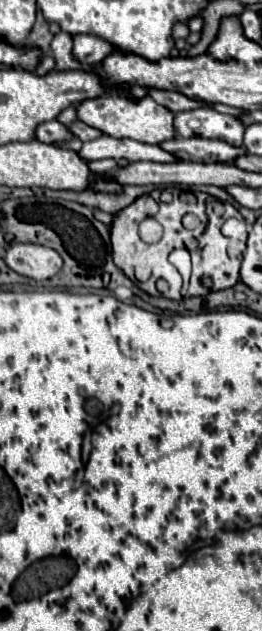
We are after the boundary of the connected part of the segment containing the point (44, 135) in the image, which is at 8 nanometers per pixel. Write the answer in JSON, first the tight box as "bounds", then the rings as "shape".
{"bounds":[35,120,73,144],"shape":[[[51,120],[51,122],[43,122],[43,124],[37,126],[35,138],[37,138],[39,142],[45,142],[45,144],[55,144],[55,142],[73,138],[73,134],[71,134],[61,122]]]}

